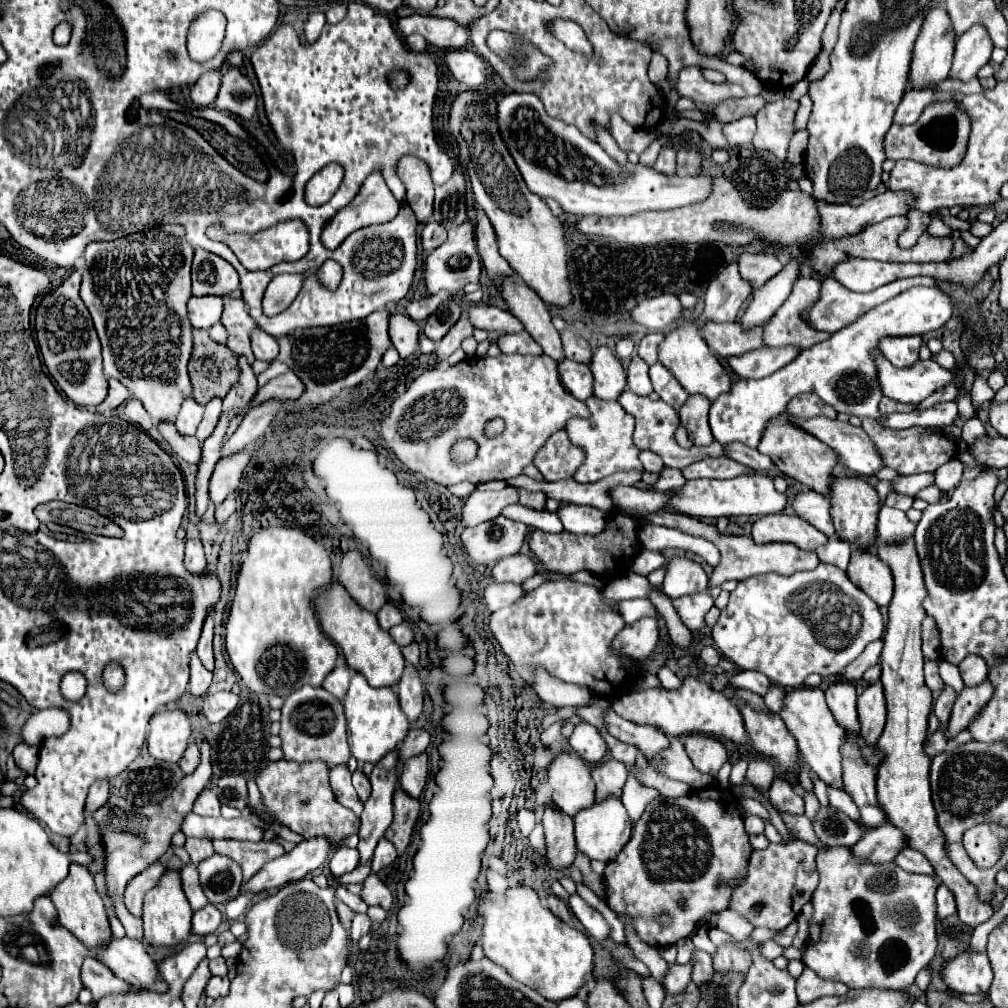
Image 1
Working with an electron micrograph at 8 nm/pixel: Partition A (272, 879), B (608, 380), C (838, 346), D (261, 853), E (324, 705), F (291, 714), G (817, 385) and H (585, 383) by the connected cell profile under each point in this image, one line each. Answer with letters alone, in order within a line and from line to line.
A
B
C G
D
E F
H

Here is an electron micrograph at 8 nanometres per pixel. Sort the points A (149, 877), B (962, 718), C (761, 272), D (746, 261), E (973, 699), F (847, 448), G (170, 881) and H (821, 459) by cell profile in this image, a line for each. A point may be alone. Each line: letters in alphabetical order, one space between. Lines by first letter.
A
B E
C D
F
G
H

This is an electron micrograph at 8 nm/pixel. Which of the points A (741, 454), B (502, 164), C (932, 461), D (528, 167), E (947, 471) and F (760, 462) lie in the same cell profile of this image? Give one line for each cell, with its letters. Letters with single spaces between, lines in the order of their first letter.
A F
B
C
D
E

